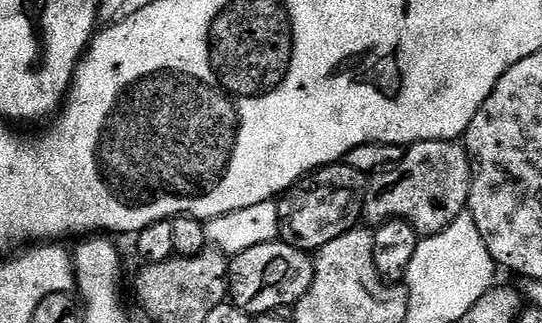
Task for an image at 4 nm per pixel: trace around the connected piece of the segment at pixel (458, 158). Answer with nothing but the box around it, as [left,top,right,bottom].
[363,141,472,235]

